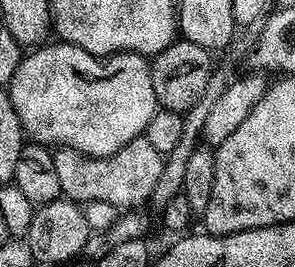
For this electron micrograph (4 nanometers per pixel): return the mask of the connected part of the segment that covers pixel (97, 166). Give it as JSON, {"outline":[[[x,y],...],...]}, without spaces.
{"outline":[[[143,137],[130,141],[118,149],[118,153],[101,159],[93,159],[67,149],[53,150],[52,156],[63,198],[81,205],[90,201],[110,201],[110,205],[121,209],[140,209],[149,202],[165,161],[165,156],[160,155],[158,149],[154,149],[154,145],[150,145],[150,141]]]}

